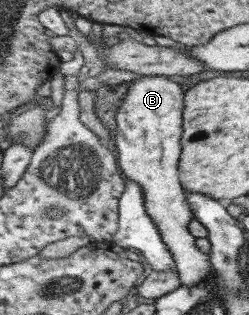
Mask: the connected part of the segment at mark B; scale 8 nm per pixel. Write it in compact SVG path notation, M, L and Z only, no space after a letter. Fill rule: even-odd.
M143 75L135 79L116 112L114 144L119 150L119 166L123 168L123 173L129 180L139 182L145 191L147 211L159 225L166 244L174 254L182 286L211 283L213 279L209 254L199 250L195 236L189 232L189 223L195 214L180 180L185 94L186 91L173 77Z

